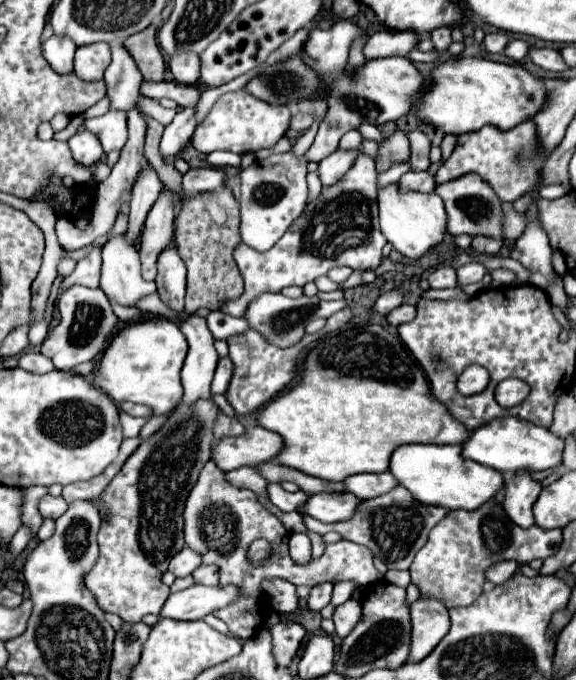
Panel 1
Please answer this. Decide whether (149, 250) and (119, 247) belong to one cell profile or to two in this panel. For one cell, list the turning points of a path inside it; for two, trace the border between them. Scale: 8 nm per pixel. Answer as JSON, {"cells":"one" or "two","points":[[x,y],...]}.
{"cells":"two","points":[[137,247],[139,258],[141,261],[141,276],[146,281],[155,282]]}

